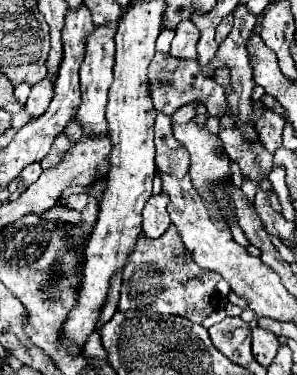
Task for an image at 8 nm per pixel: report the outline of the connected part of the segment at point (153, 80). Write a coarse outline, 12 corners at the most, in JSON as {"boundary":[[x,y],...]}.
{"boundary":[[156,53],[148,67],[156,111],[192,101],[216,115],[222,87],[196,59]]}

